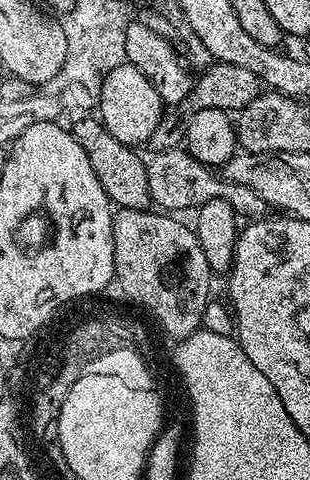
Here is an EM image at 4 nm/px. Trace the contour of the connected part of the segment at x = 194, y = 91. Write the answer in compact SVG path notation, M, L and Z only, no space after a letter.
M215 61L200 72L197 78L192 82L187 97L162 114L159 125L155 127L155 132L151 133L147 144L152 152L159 153L180 148L184 144L192 118L200 110L215 108L235 113L250 104L261 93L261 80L258 76L251 73L249 69L240 68L239 65Z

